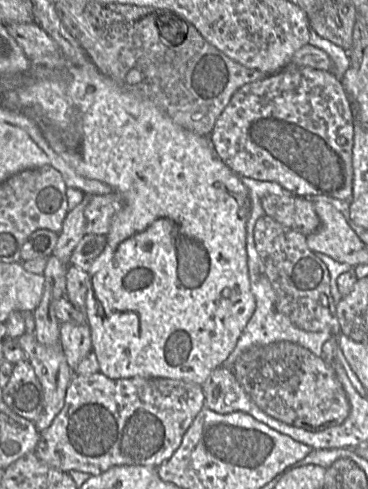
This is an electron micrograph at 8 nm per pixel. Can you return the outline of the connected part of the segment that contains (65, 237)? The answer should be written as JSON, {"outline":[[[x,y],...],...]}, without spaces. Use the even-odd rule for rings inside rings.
{"outline":[[[85,194],[82,201],[68,212],[53,254],[69,266],[71,255],[85,233],[84,209],[95,194]]]}

